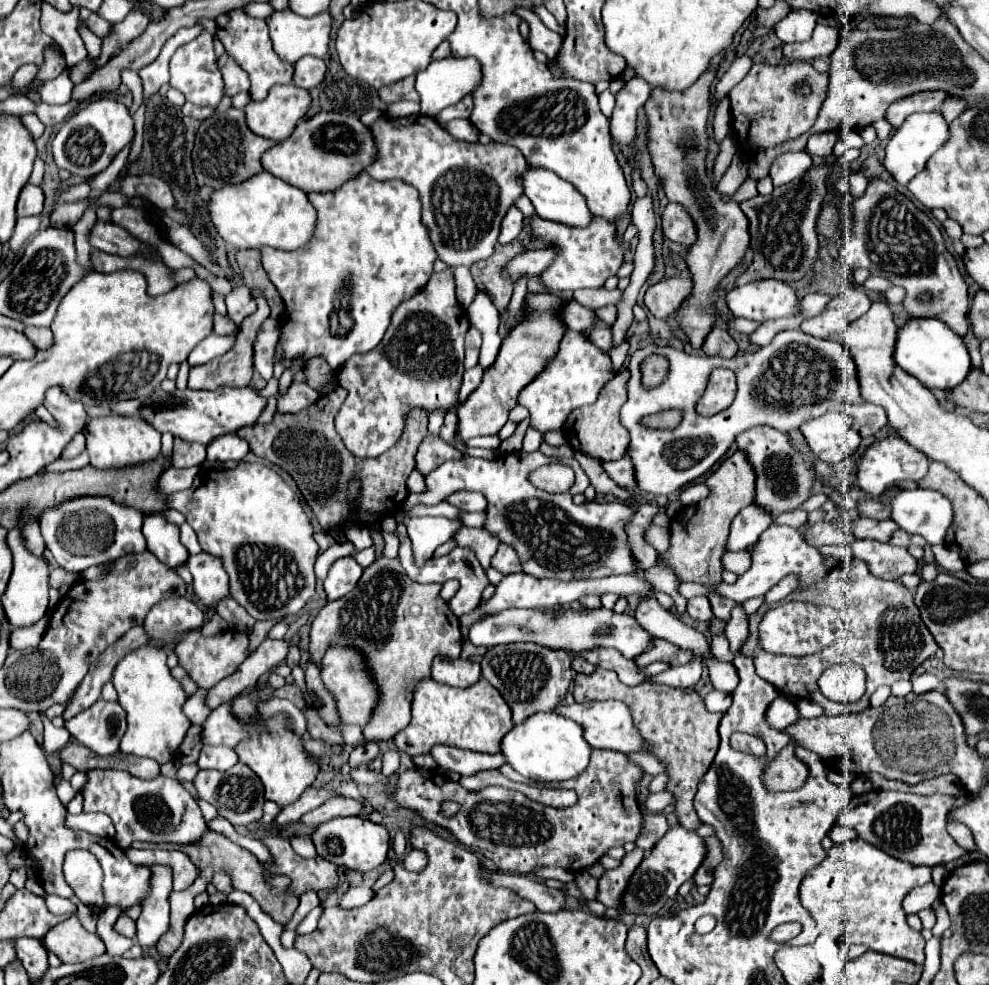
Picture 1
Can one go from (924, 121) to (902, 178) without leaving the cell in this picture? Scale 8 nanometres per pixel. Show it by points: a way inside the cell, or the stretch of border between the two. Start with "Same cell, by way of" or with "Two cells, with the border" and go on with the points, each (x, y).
Same cell, by way of (909, 150)

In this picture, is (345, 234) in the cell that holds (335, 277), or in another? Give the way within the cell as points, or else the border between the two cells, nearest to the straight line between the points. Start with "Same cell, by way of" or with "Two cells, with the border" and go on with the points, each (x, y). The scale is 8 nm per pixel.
Same cell, by way of (339, 256)

